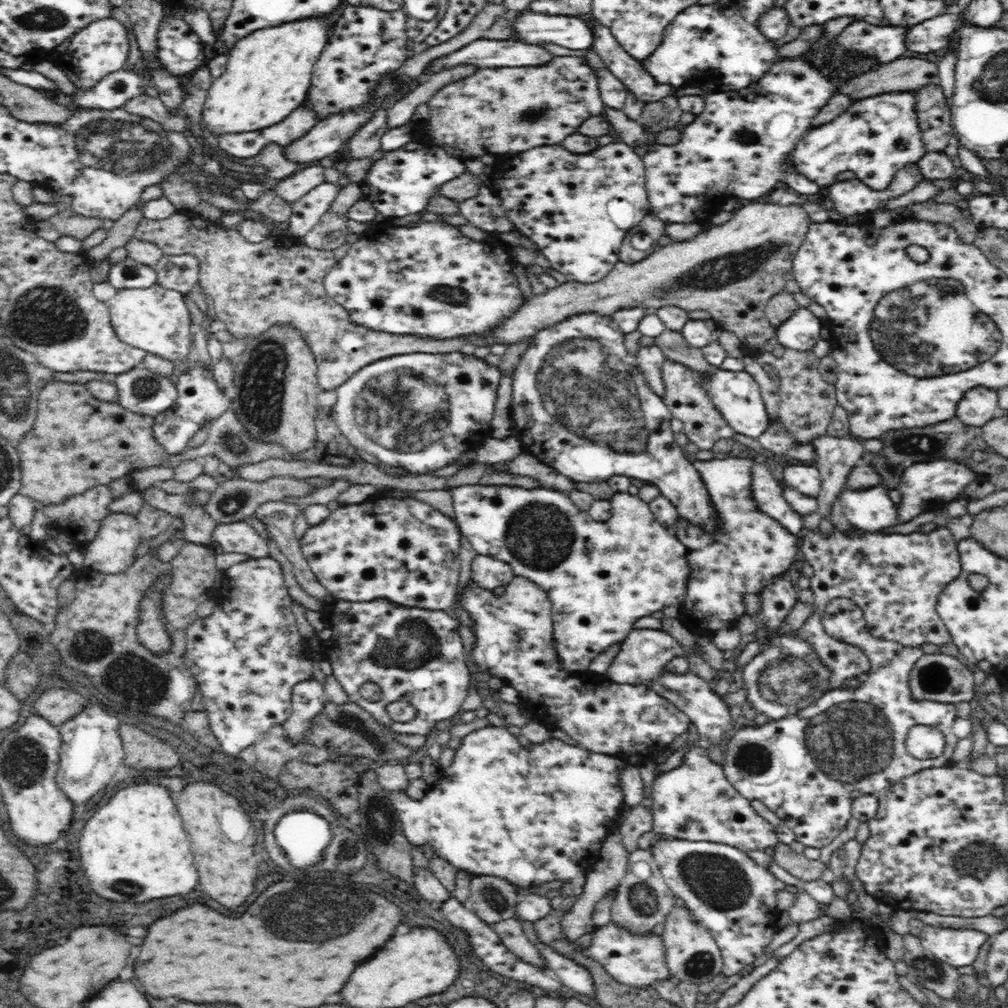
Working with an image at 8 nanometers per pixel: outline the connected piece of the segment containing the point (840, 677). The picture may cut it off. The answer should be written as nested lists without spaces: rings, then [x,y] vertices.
[[[835,527],[829,536],[820,533],[818,528],[808,530],[801,550],[814,570],[809,589],[814,593],[815,600],[812,617],[796,634],[811,644],[832,673],[829,690],[838,689],[847,678],[867,674],[871,668],[868,656],[858,646],[836,640],[825,632],[822,618],[832,600],[849,599],[862,608],[870,637],[919,649],[927,642],[940,647],[953,642],[948,628],[937,614],[937,603],[944,588],[960,576],[957,543],[946,527],[907,535],[860,532],[857,527],[848,536]]]

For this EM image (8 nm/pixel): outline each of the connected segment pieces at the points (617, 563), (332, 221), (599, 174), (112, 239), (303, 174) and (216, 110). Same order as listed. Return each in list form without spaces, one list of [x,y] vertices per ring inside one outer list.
[[[482,484],[462,485],[454,487],[451,490],[455,518],[454,521],[459,526],[461,534],[467,538],[472,544],[472,548],[478,555],[492,556],[496,560],[501,560],[509,564],[514,571],[516,578],[522,576],[534,582],[540,589],[545,590],[549,600],[551,601],[551,613],[553,620],[553,639],[556,655],[560,659],[559,666],[568,674],[589,675],[590,663],[594,661],[601,653],[610,649],[612,644],[621,643],[630,631],[633,629],[634,623],[645,616],[651,616],[655,612],[662,611],[667,606],[680,606],[685,604],[687,600],[688,576],[690,576],[690,565],[686,561],[686,545],[674,534],[666,530],[654,518],[649,505],[638,498],[638,495],[630,495],[628,492],[614,493],[611,498],[611,516],[610,520],[600,521],[594,520],[589,511],[583,511],[578,508],[570,497],[562,491],[553,491],[544,488],[520,488],[519,486],[496,485],[488,486]]]
[[[328,210],[324,213],[318,224],[301,237],[301,241],[306,247],[320,251],[333,251],[343,245],[343,240],[348,234],[346,222],[347,216],[338,216]]]
[[[612,142],[607,146],[599,146],[593,152],[576,155],[563,148],[561,144],[540,146],[531,150],[504,156],[499,162],[497,170],[492,175],[491,185],[488,187],[501,200],[501,207],[508,215],[509,221],[513,224],[516,231],[526,236],[538,249],[544,252],[545,258],[551,264],[551,268],[561,272],[566,276],[567,280],[576,281],[579,283],[595,283],[602,280],[619,261],[619,253],[621,245],[626,239],[626,235],[634,227],[641,224],[643,218],[647,215],[646,204],[648,204],[648,191],[646,189],[645,164],[643,158],[640,157],[634,150],[624,142]]]
[[[142,206],[133,207],[127,210],[117,221],[114,222],[112,228],[107,230],[107,237],[102,244],[94,246],[92,250],[88,250],[87,256],[93,261],[103,261],[110,255],[112,250],[119,247],[125,247],[130,238],[134,237],[134,233],[138,223],[143,219]]]
[[[314,165],[304,170],[296,171],[292,176],[275,183],[272,190],[276,194],[292,204],[310,190],[325,182],[325,169],[322,166]]]
[[[314,15],[275,27],[263,28],[251,32],[228,49],[225,52],[228,55],[226,70],[210,85],[201,115],[201,120],[206,123],[206,127],[212,135],[220,138],[224,134],[262,130],[279,124],[293,110],[298,109],[304,103],[310,90],[314,64],[318,62],[322,50],[329,42],[333,21],[334,18],[330,19],[328,16],[318,17],[318,15]]]

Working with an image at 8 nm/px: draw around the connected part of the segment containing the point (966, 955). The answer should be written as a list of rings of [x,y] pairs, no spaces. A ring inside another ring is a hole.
[[[924,925],[919,939],[922,946],[954,968],[970,966],[978,958],[982,944],[989,936],[974,929],[940,928]]]

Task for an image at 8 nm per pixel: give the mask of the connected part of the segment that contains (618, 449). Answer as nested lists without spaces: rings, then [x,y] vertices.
[[[596,312],[578,313],[574,316],[566,317],[558,324],[553,324],[548,328],[536,332],[532,336],[532,342],[526,346],[526,352],[520,356],[519,363],[512,373],[514,383],[512,394],[511,418],[513,420],[513,435],[519,439],[525,451],[532,452],[536,458],[540,458],[544,464],[555,468],[556,471],[570,477],[576,482],[606,481],[611,476],[628,476],[637,478],[648,484],[656,485],[660,489],[660,494],[666,497],[677,508],[681,518],[689,520],[692,524],[697,524],[704,532],[718,532],[720,517],[718,511],[710,499],[710,493],[702,481],[698,469],[692,465],[684,453],[684,448],[674,442],[674,432],[670,429],[670,420],[673,418],[671,410],[666,406],[663,397],[656,395],[649,387],[642,372],[637,365],[637,358],[627,351],[625,334],[620,330],[613,317],[602,316]]]

